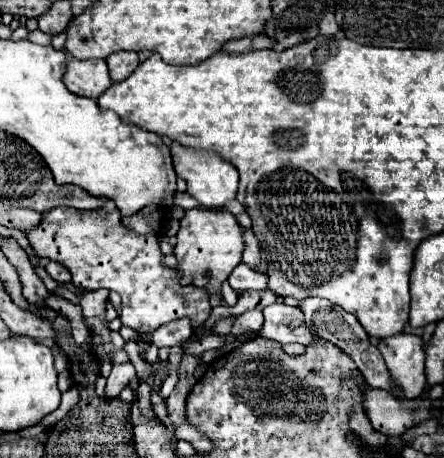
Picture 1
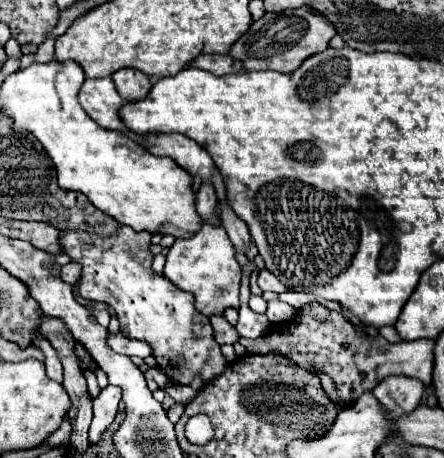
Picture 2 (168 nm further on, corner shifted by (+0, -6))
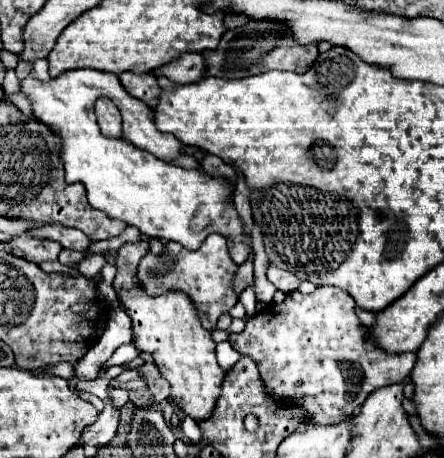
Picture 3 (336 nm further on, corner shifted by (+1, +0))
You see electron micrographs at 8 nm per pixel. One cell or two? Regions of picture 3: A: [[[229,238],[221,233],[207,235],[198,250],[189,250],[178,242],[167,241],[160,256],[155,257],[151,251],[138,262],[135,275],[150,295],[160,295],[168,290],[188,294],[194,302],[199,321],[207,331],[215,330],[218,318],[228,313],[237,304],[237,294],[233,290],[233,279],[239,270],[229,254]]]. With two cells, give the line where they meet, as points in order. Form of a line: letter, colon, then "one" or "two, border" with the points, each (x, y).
A: one

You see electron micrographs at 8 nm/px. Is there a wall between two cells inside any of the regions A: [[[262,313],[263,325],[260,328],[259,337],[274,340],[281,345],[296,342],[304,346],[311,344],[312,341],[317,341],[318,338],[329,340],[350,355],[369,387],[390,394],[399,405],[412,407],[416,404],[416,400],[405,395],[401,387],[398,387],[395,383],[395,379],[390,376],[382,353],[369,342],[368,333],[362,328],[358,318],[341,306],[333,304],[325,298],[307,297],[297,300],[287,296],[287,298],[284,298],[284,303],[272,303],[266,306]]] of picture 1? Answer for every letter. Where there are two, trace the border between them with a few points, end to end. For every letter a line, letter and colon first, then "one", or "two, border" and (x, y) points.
A: two, border (284, 303), (296, 306), (303, 314), (305, 325), (318, 337)

